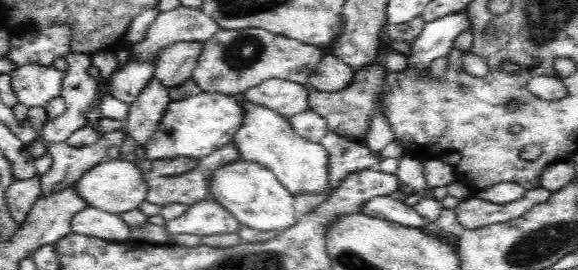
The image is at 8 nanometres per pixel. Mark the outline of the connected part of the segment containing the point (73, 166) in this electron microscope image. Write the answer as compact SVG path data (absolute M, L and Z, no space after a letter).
M117 130L99 135L93 146L75 148L66 142L47 142L40 137L49 156L53 157L53 166L48 172L40 175L42 196L55 194L67 186L73 186L91 168L103 162L110 146L123 144L127 135L125 130Z

